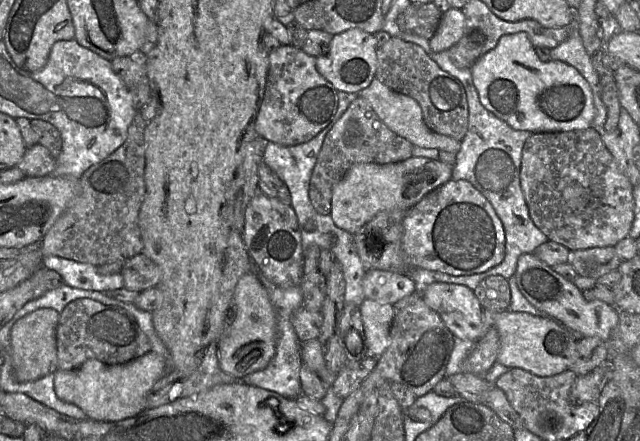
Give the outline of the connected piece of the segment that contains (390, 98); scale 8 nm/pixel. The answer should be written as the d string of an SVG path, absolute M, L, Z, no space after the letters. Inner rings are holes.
M373 78L368 87L358 92L372 106L375 113L383 123L394 133L408 140L413 146L437 149L457 154L461 148L461 142L445 135L430 130L423 121L419 104L411 97L395 92L388 86Z

